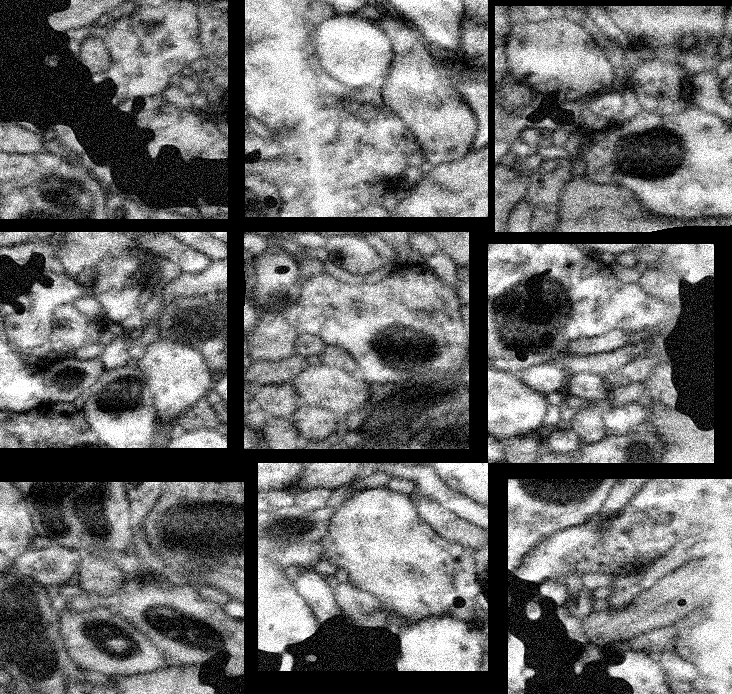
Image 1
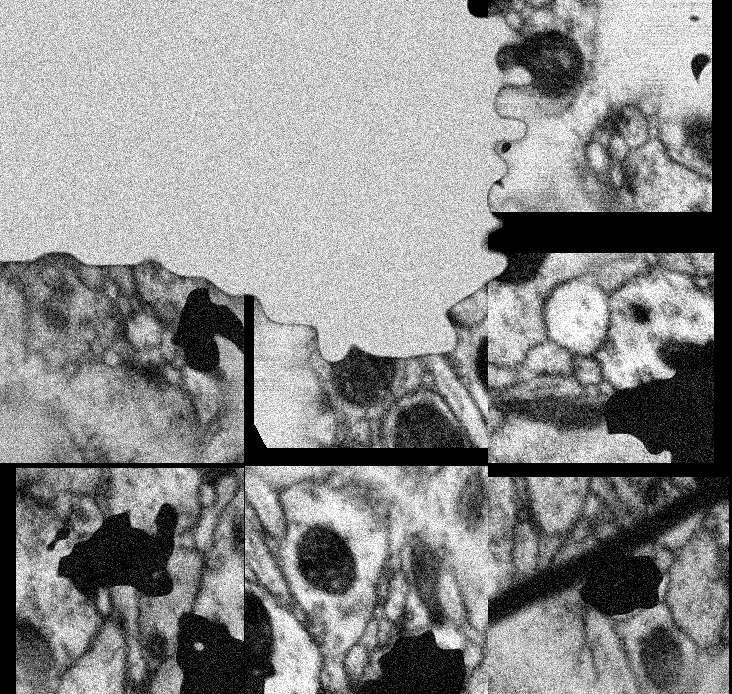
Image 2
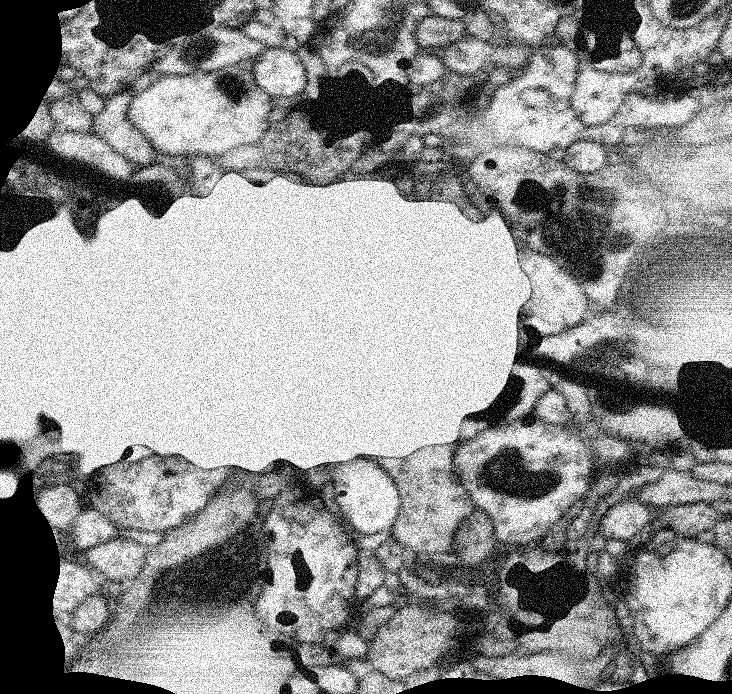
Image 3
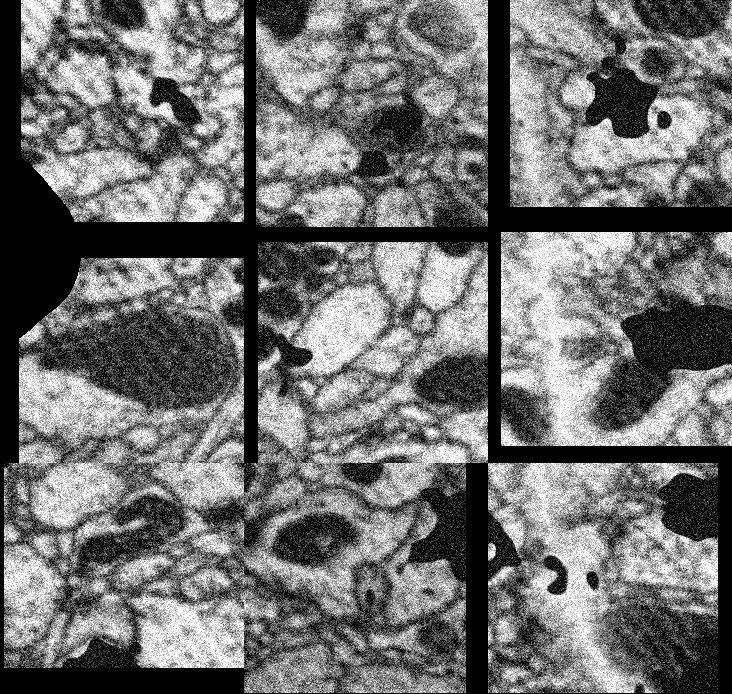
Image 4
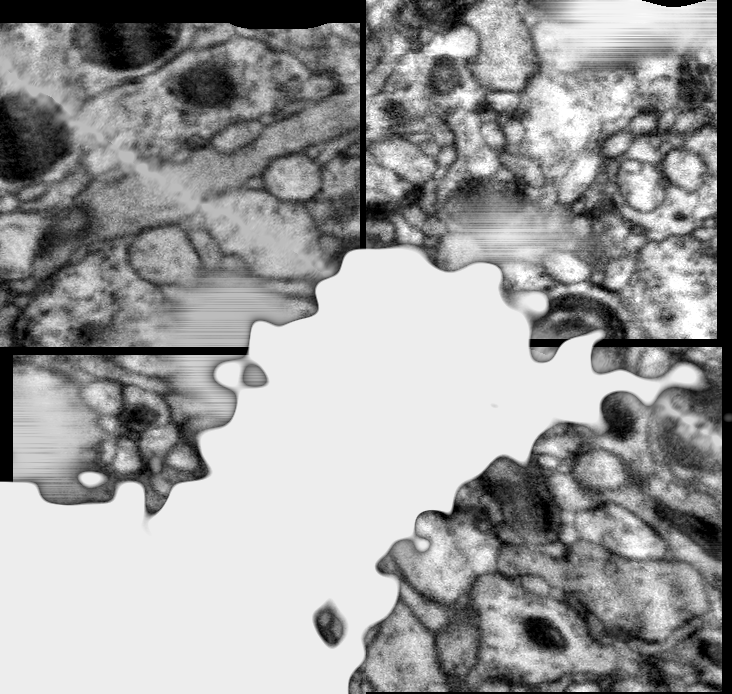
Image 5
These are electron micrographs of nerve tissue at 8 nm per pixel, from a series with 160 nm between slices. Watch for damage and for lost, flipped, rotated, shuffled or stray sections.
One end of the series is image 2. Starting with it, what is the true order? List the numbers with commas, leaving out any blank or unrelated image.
2, 3, 4, 5, 1

